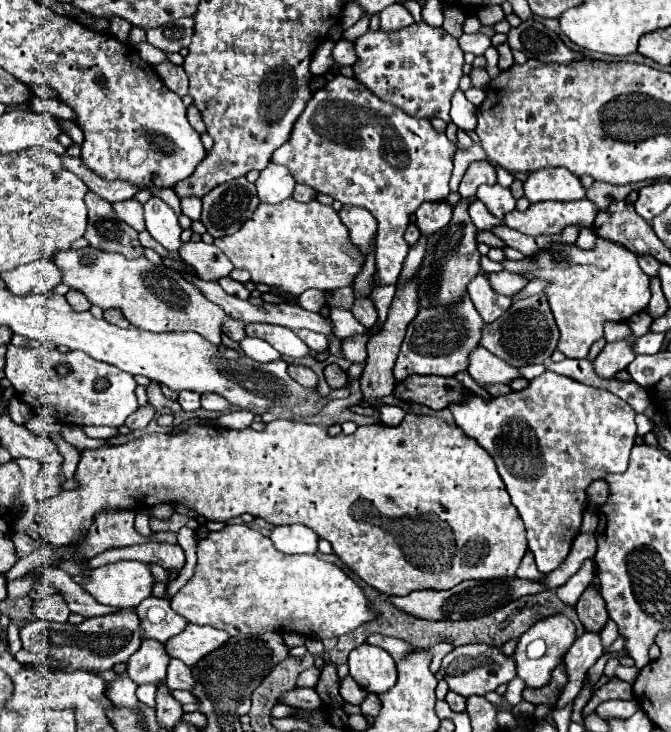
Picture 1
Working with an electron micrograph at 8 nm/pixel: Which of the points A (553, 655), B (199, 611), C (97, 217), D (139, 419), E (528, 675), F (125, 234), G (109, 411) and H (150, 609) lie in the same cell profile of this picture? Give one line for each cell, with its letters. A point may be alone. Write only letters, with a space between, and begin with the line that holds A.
A E
B
C F
D
G
H

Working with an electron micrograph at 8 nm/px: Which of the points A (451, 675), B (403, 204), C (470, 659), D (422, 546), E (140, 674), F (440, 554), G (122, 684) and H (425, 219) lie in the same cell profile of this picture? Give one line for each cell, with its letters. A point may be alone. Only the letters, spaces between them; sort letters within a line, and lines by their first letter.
A C
B
D F
E
G
H

